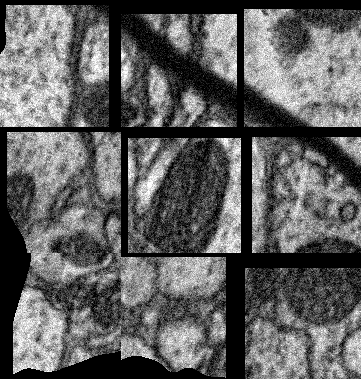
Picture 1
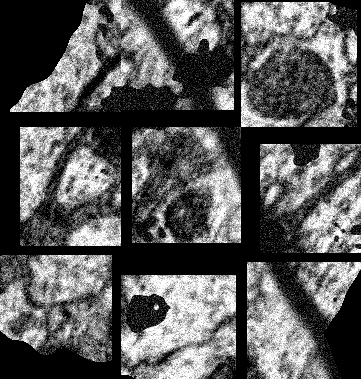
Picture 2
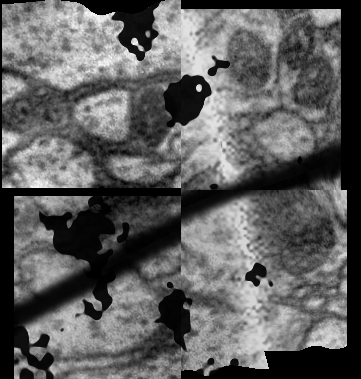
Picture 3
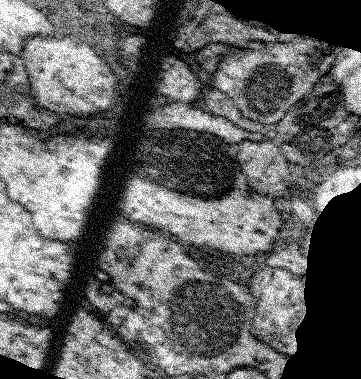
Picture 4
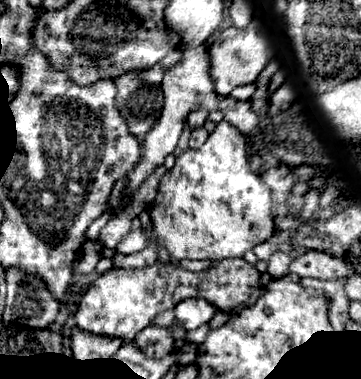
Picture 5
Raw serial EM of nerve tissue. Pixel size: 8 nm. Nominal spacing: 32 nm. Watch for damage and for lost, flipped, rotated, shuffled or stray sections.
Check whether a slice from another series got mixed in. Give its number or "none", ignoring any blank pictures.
5

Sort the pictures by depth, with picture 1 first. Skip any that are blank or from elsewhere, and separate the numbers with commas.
1, 3, 4, 2

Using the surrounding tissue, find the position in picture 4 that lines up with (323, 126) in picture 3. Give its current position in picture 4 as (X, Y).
(302, 173)

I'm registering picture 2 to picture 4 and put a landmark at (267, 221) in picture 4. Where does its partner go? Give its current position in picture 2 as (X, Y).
(181, 12)

